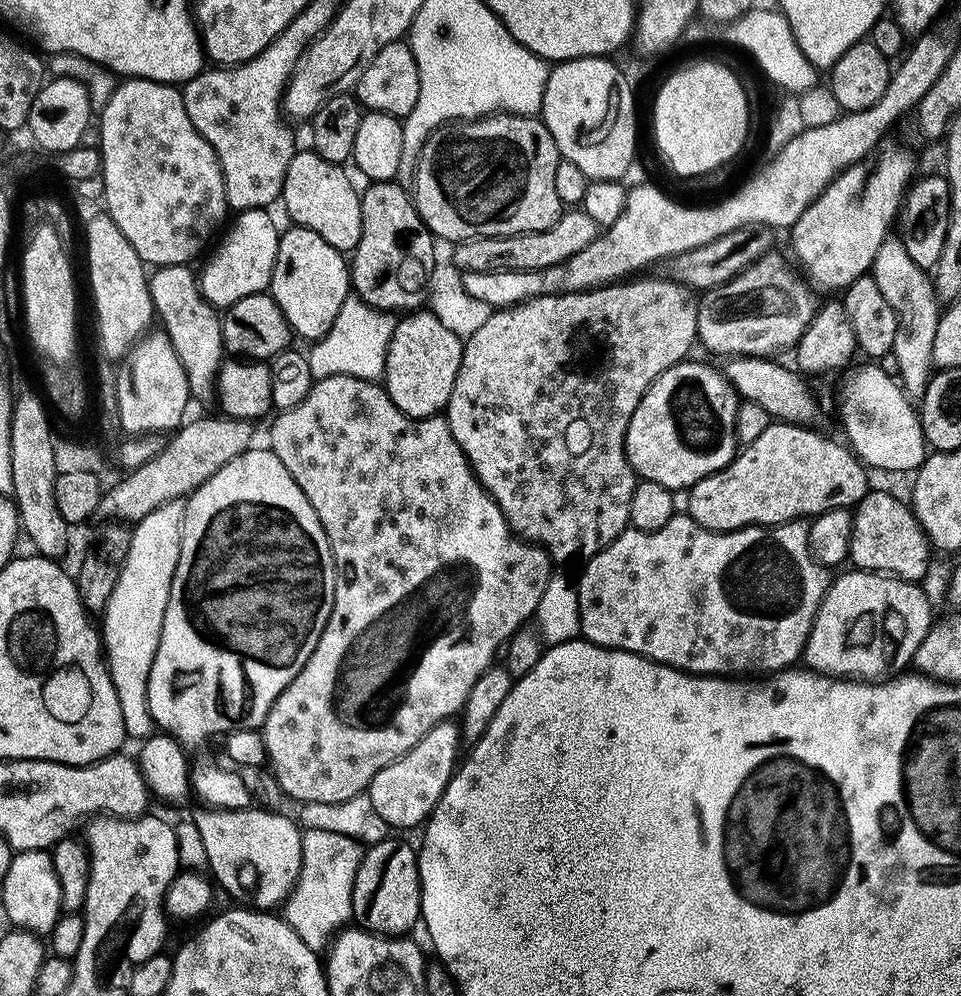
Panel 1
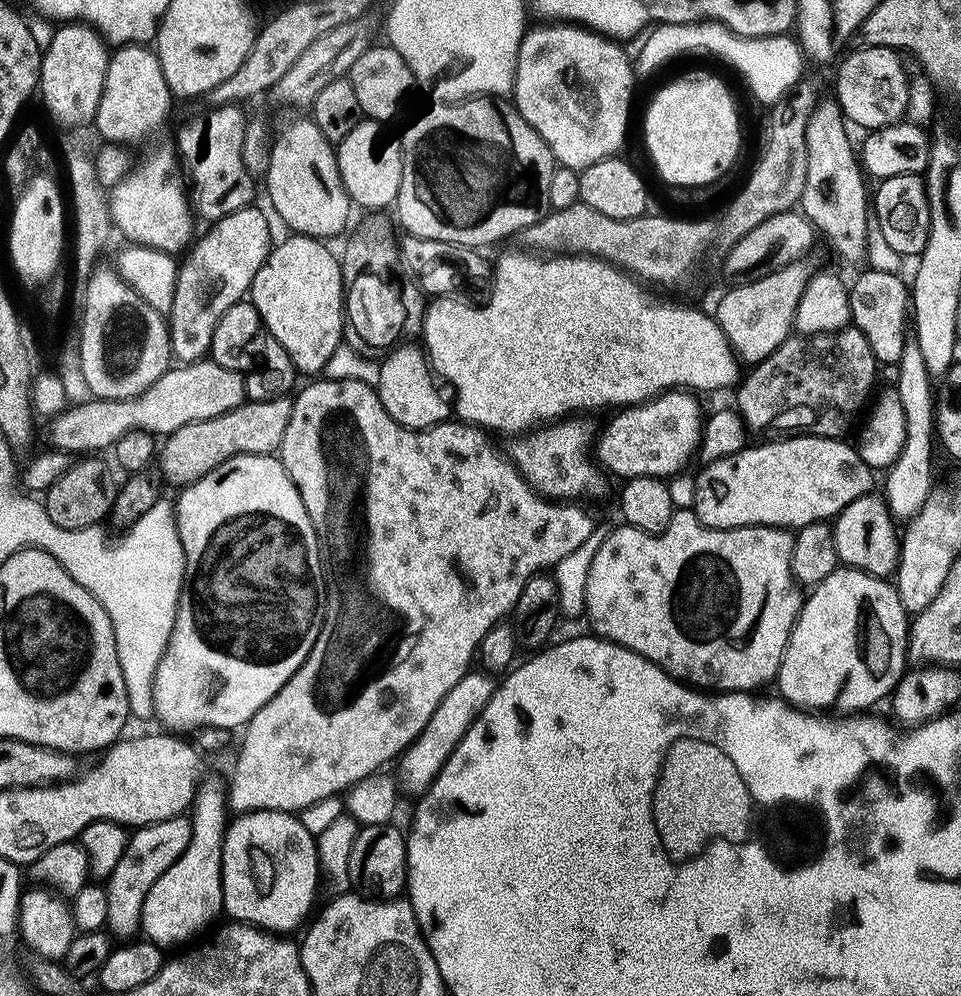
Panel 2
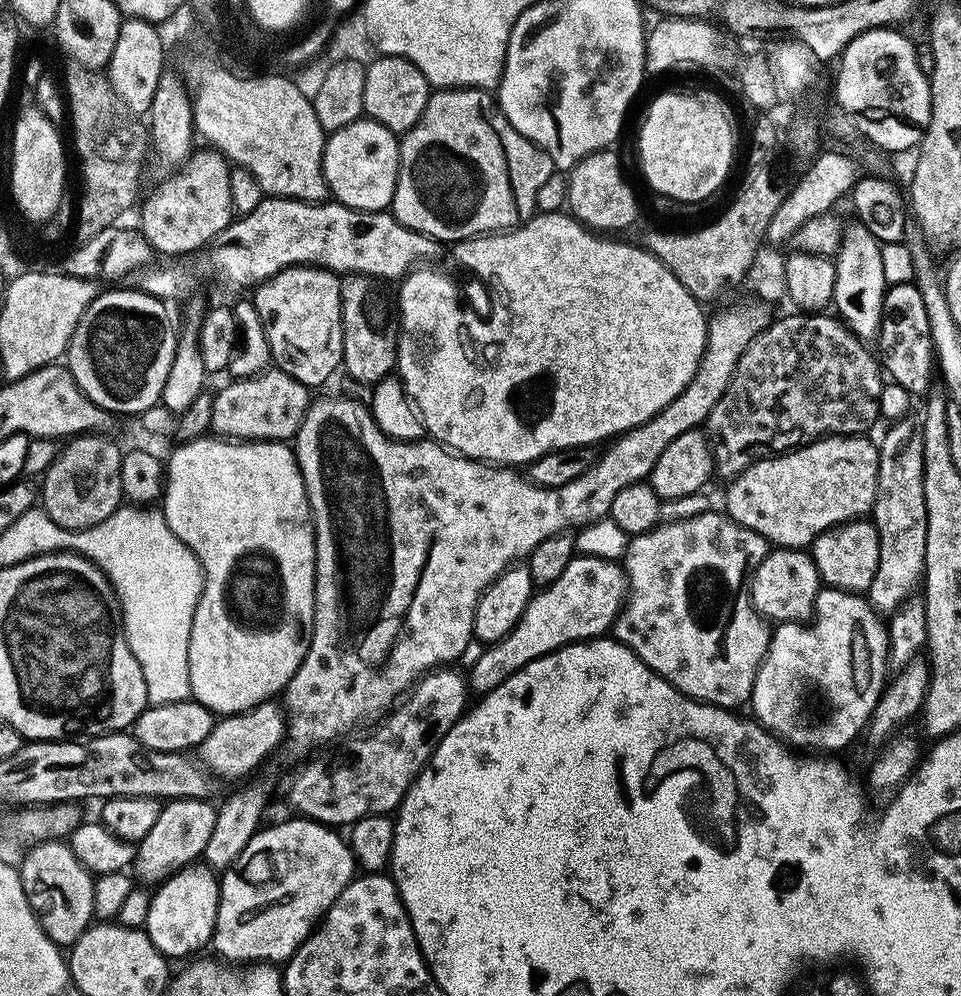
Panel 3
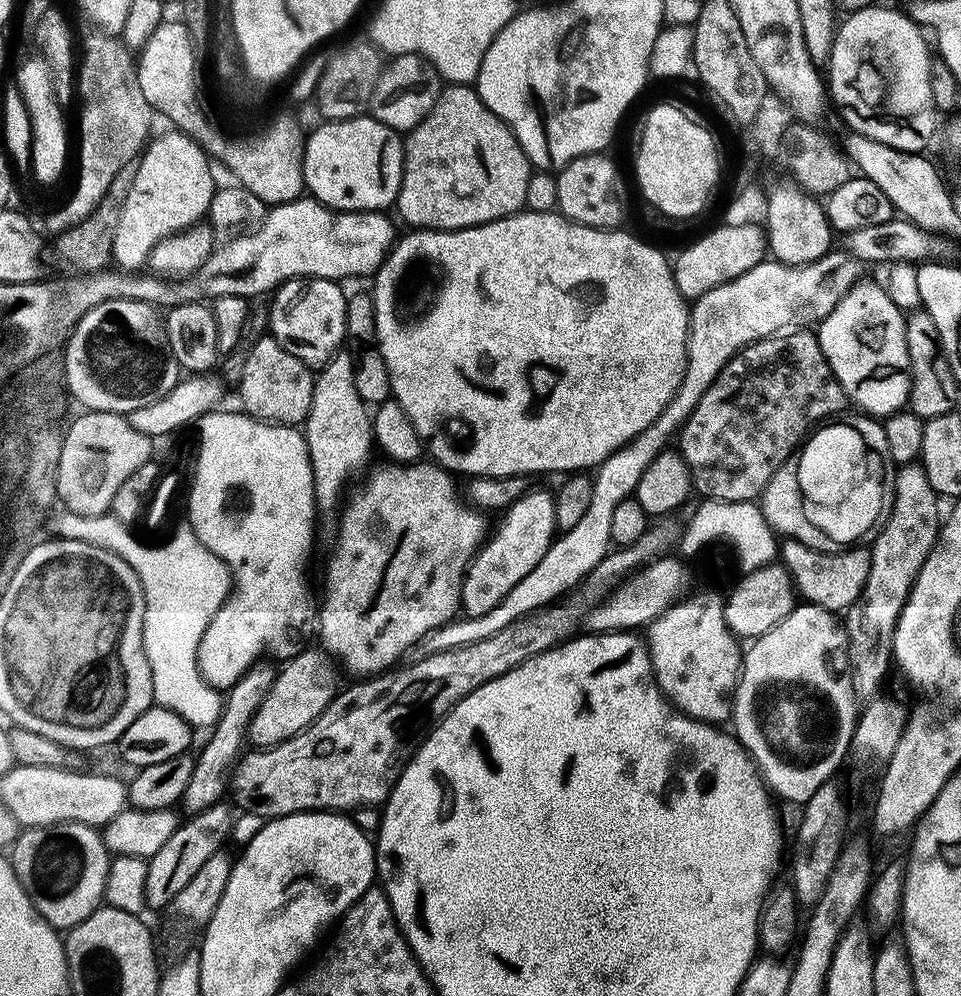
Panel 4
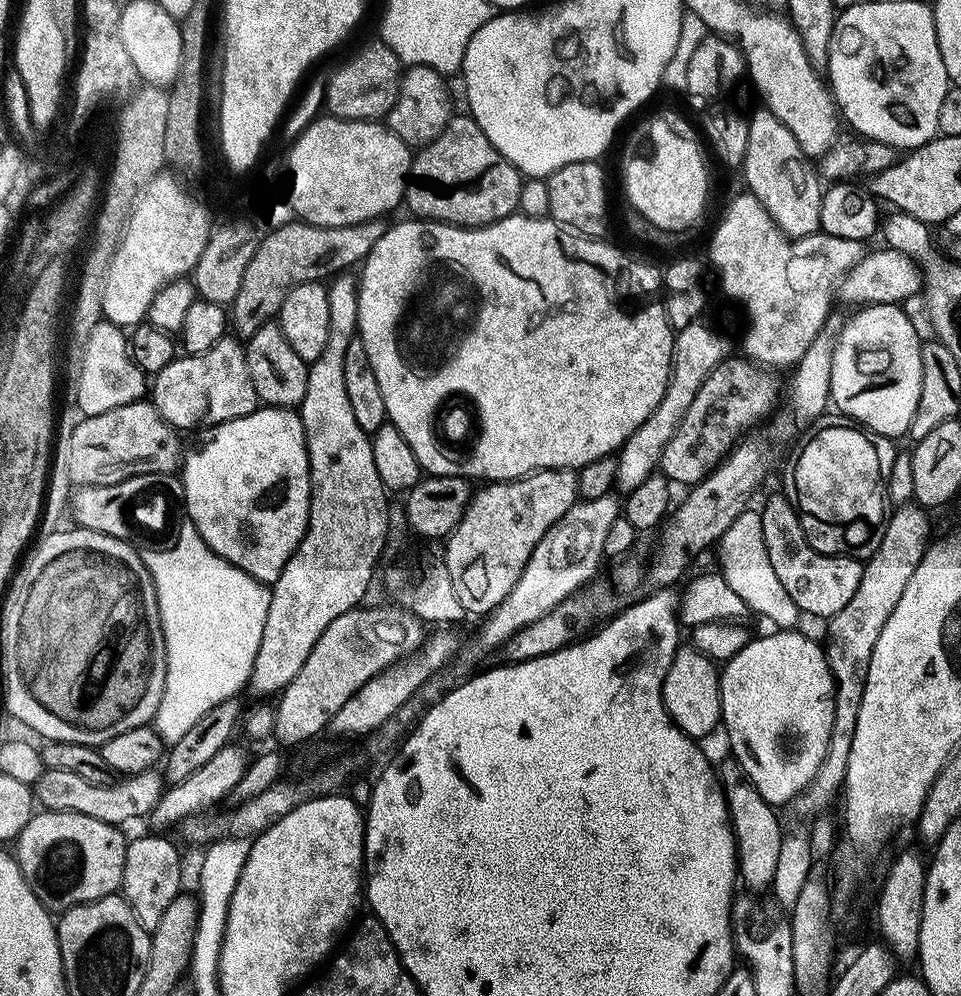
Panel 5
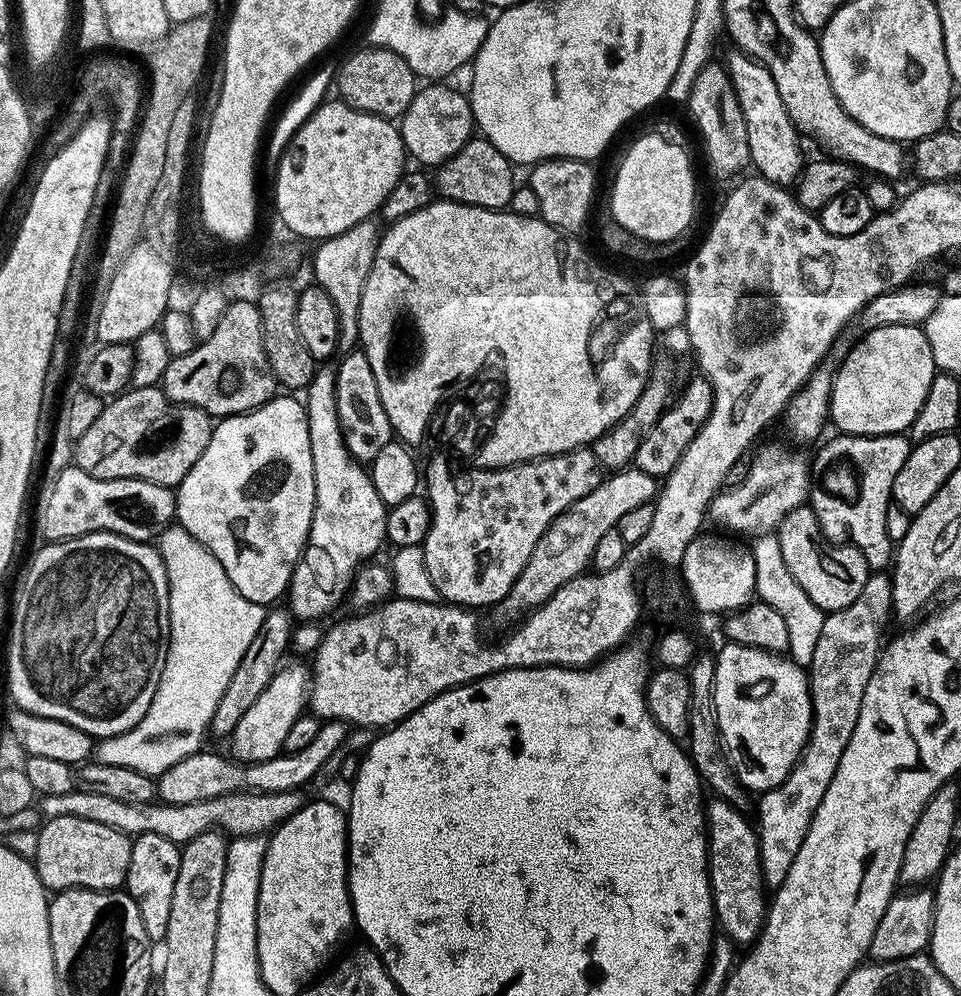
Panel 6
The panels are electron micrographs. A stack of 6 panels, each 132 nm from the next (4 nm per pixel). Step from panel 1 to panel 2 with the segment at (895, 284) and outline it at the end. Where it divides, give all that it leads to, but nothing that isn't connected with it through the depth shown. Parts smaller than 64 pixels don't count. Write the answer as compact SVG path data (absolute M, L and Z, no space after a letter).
M910 338L906 342L899 365L901 369L894 390L898 394L898 398L902 398L902 411L906 414L906 442L902 442L902 454L898 454L896 461L883 473L884 489L882 489L882 495L889 513L897 521L907 522L918 515L920 507L924 505L934 487L934 481L932 481L932 444L934 448L936 403L934 401L934 377L926 370L926 358L922 358L922 350L918 350L915 339Z

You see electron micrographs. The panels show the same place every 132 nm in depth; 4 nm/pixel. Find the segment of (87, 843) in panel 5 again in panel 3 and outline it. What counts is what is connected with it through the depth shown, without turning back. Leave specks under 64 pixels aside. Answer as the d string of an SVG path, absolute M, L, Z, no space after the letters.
M48 840L45 844L37 844L35 848L27 849L25 858L18 864L22 890L26 894L26 902L32 907L32 912L40 922L42 930L58 946L71 946L77 938L93 923L92 899L94 898L93 873L82 866L80 859L72 852L67 843L60 840Z

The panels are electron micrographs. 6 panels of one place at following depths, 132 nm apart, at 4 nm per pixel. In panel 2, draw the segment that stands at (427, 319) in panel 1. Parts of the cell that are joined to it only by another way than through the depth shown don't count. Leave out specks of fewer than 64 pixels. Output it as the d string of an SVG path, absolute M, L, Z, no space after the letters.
M404 342L393 347L387 355L389 356L385 360L379 361L380 377L375 389L379 392L382 406L386 406L390 418L413 430L445 423L450 416L450 404L440 397L440 392L436 389L437 381L423 347L416 345L415 348L414 345Z

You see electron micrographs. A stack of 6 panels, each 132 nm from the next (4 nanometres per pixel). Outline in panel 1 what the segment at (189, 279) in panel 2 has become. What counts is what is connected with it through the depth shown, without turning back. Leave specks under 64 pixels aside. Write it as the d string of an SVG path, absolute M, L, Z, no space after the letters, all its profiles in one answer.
M268 208L243 209L232 229L225 234L224 241L217 246L216 253L205 262L204 269L199 269L200 292L213 308L227 310L238 298L269 291L281 233L270 213Z

